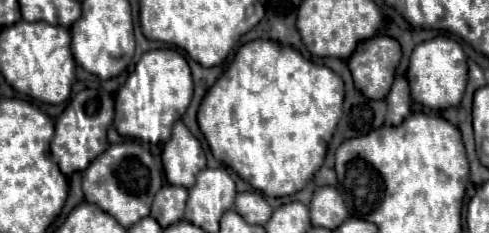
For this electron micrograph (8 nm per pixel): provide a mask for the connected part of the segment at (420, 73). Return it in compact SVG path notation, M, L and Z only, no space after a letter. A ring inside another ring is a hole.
M445 35L419 43L411 55L407 79L411 85L411 95L417 103L423 103L431 109L447 109L459 105L467 83L467 59L461 45Z

